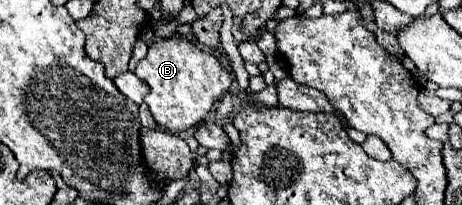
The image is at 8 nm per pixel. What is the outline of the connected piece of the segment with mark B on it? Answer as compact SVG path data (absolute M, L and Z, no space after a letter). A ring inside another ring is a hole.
M181 36L153 42L147 50L147 56L137 64L135 74L151 86L145 102L149 104L157 126L173 134L195 128L201 120L205 120L215 102L229 90L233 82L231 72L225 70L215 56Z

